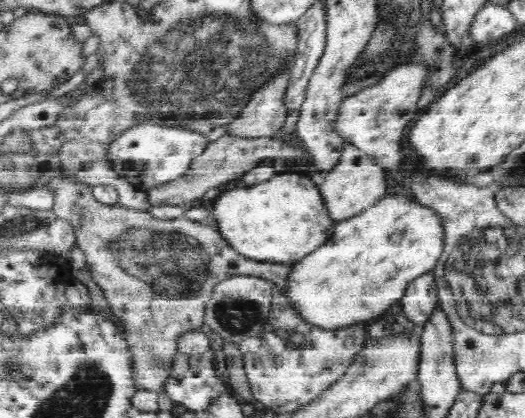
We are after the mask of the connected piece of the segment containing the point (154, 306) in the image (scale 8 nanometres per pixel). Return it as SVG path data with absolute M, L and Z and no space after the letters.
M53 178L44 183L43 188L51 192L53 196L53 209L52 211L57 215L66 219L75 228L77 236L77 246L83 251L86 257L87 269L91 273L93 281L97 283L97 287L103 291L105 299L107 299L107 305L109 305L109 311L111 311L111 324L115 324L115 328L125 336L125 342L127 342L127 352L131 354L131 380L135 382L135 387L144 389L147 391L161 393L161 387L165 383L165 379L169 377L173 370L174 357L178 354L178 339L186 335L186 333L194 332L195 330L201 332L204 323L204 313L207 307L207 302L211 299L214 287L221 283L224 279L233 276L255 276L263 280L271 282L278 294L283 292L283 285L285 285L285 277L287 277L287 271L290 269L290 265L276 264L271 262L260 262L248 260L247 258L240 256L235 252L221 236L219 232L212 226L208 226L206 221L198 222L188 220L187 218L177 219L157 219L150 211L137 211L125 208L124 206L104 206L99 203L92 192L92 186L88 183L79 181L70 181L68 178Z

